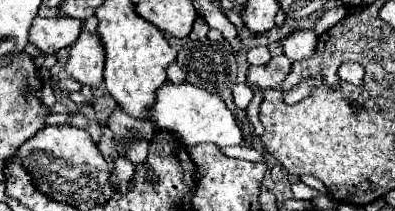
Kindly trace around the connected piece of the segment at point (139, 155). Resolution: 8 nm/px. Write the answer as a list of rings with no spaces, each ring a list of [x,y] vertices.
[[[137,141],[135,145],[127,145],[127,147],[125,147],[125,149],[127,149],[127,159],[133,161],[133,165],[143,165],[143,167],[147,169],[147,165],[145,165],[147,147],[149,147],[147,141]]]

